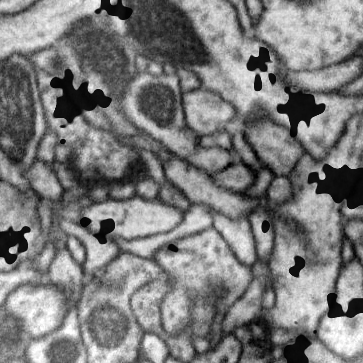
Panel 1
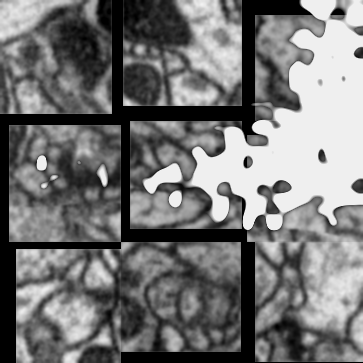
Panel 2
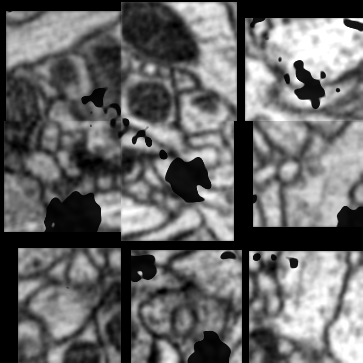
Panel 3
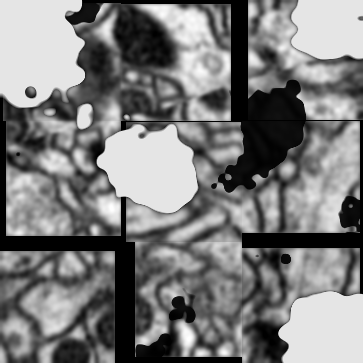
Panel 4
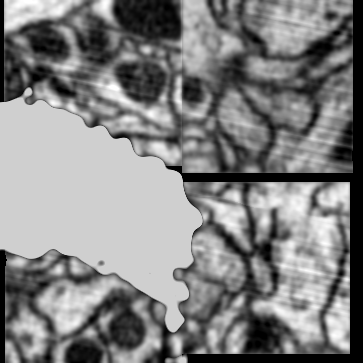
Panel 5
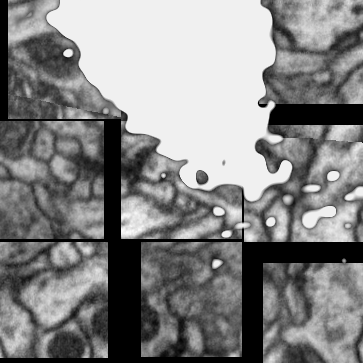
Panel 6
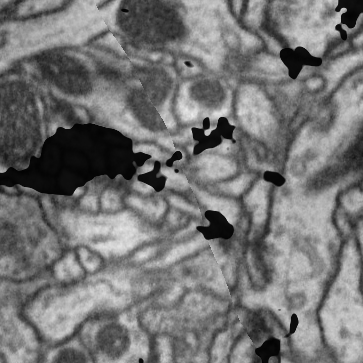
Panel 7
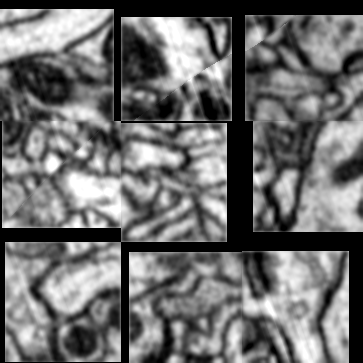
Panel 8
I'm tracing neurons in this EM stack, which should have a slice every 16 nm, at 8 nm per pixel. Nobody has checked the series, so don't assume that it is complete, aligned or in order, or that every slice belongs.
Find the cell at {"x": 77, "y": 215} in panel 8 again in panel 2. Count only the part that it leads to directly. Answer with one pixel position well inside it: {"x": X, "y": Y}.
{"x": 98, "y": 278}

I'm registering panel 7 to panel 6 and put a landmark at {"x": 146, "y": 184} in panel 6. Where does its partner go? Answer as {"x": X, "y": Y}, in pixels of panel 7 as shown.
{"x": 137, "y": 199}

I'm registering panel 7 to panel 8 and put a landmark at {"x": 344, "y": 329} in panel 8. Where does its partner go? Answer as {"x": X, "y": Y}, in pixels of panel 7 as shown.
{"x": 343, "y": 319}

